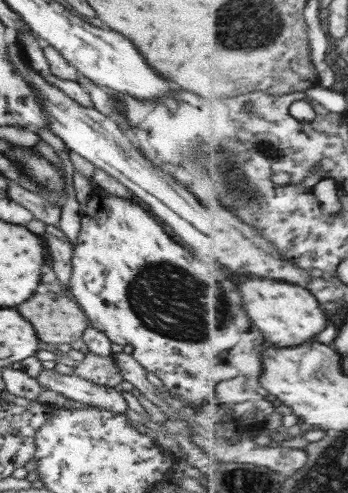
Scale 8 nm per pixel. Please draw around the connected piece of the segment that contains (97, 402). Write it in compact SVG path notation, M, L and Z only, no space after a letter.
M43 369L36 377L40 385L56 391L74 402L98 406L115 413L125 413L129 408L122 393L115 387L104 386L76 375L64 375L56 370Z

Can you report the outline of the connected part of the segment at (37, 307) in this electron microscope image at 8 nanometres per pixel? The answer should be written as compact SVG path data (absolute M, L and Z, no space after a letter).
M36 292L32 298L22 302L16 310L30 322L30 325L34 326L38 339L48 344L72 344L79 338L83 338L84 331L89 326L88 319L80 305L67 292L63 294Z

